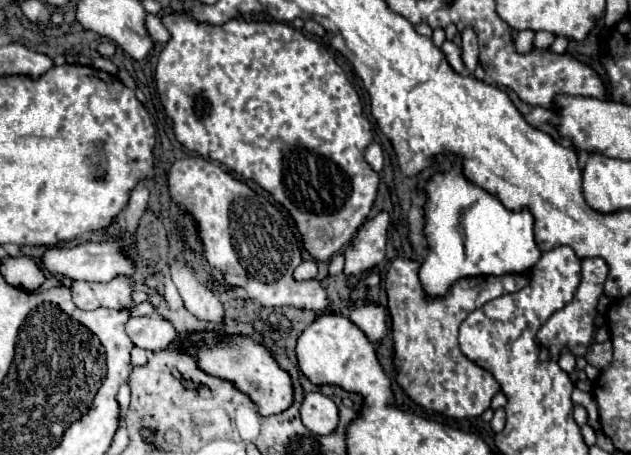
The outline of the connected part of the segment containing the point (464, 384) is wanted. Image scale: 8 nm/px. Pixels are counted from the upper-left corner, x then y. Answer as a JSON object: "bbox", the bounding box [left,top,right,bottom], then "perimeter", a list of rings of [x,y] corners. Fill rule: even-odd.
{"bbox":[386,258,530,418],"perimeter":[[[396,258],[386,274],[386,292],[388,292],[388,312],[392,316],[392,342],[396,352],[396,366],[398,366],[398,384],[406,390],[406,394],[420,406],[440,412],[450,418],[472,418],[482,416],[484,410],[490,408],[490,400],[496,392],[500,392],[500,384],[488,370],[476,366],[470,358],[466,358],[458,346],[458,328],[462,320],[476,308],[484,306],[486,302],[508,294],[518,292],[530,282],[530,274],[504,274],[504,276],[476,276],[476,278],[460,278],[444,298],[426,300],[426,294],[418,282],[418,268],[420,264],[414,260]]]}

